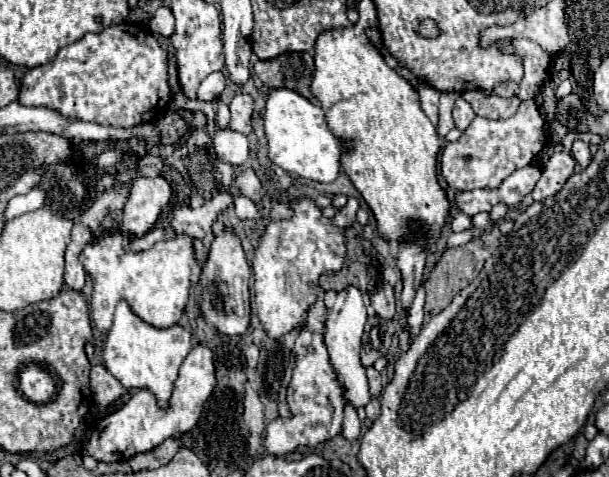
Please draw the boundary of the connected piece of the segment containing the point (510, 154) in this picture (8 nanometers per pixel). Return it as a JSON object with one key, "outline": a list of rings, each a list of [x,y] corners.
{"outline":[[[532,99],[522,101],[516,115],[510,119],[490,121],[490,119],[476,117],[458,141],[448,143],[442,149],[440,155],[442,175],[450,187],[460,191],[498,187],[498,183],[502,183],[506,175],[514,173],[520,167],[530,165],[534,157],[542,151],[544,143],[546,143],[544,119],[538,113],[536,103]]]}

